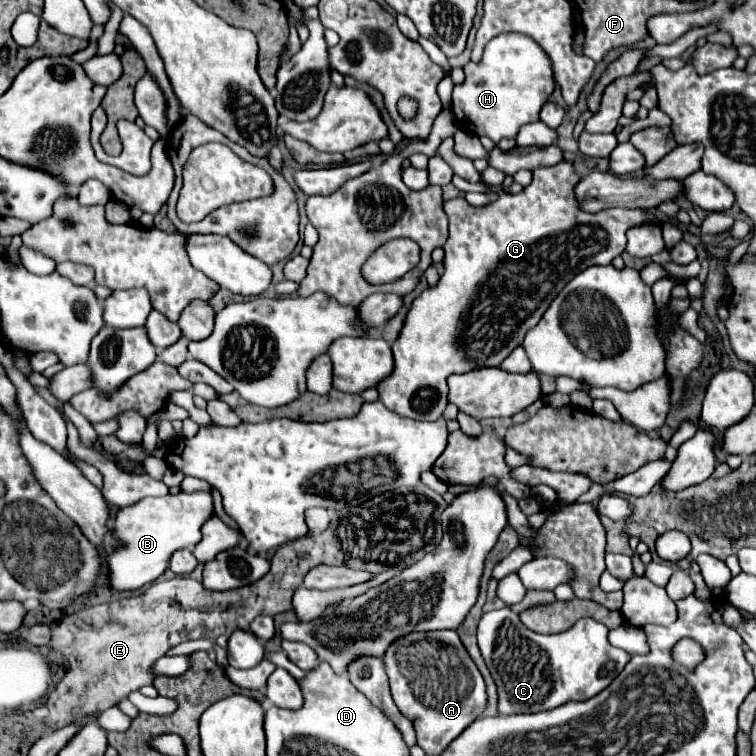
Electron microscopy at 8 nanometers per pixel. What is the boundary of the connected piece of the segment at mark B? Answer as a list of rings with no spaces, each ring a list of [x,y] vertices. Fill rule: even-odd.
[[[179,492],[167,494],[163,498],[143,498],[141,502],[121,508],[115,516],[113,528],[113,546],[109,548],[109,572],[111,572],[111,586],[115,590],[133,590],[157,580],[169,566],[169,556],[183,548],[193,548],[201,540],[201,526],[213,516],[213,498],[211,492]]]

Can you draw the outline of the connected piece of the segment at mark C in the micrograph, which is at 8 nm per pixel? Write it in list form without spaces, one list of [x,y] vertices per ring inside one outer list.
[[[508,605],[483,614],[477,640],[483,660],[497,684],[497,710],[503,716],[543,712],[565,702],[589,700],[605,690],[629,662],[627,652],[613,648],[607,640],[607,628],[593,618],[583,618],[561,634],[545,636],[525,628]]]

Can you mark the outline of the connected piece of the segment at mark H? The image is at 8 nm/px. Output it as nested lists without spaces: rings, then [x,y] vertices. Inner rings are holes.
[[[501,34],[493,38],[485,46],[483,60],[479,64],[469,62],[463,70],[465,70],[465,82],[461,86],[455,86],[453,90],[453,114],[459,126],[465,128],[465,118],[467,118],[469,132],[477,136],[487,136],[495,144],[503,138],[515,138],[521,126],[529,122],[537,122],[539,110],[547,102],[549,94],[553,92],[553,84],[555,84],[549,58],[529,36],[523,36],[523,34]]]

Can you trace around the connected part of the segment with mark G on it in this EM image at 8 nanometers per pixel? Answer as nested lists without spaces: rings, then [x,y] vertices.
[[[561,160],[559,164],[555,166],[541,166],[541,168],[535,168],[533,170],[533,182],[521,192],[521,194],[499,194],[499,198],[489,204],[489,206],[483,206],[483,208],[475,208],[471,206],[465,198],[453,198],[453,200],[447,200],[445,202],[445,214],[449,216],[449,240],[445,242],[443,250],[445,250],[445,274],[439,278],[437,286],[435,288],[427,288],[411,306],[409,314],[407,314],[407,320],[405,320],[405,326],[399,334],[399,338],[393,342],[393,356],[395,356],[395,370],[389,378],[385,378],[377,390],[379,390],[379,398],[381,402],[391,410],[391,412],[397,412],[399,416],[405,416],[405,418],[413,418],[413,420],[427,420],[427,422],[433,422],[437,418],[443,416],[445,408],[447,408],[447,378],[451,374],[463,374],[463,372],[469,372],[469,370],[475,370],[475,368],[485,368],[485,366],[499,366],[509,354],[511,350],[515,350],[527,330],[531,330],[539,320],[541,316],[545,314],[545,310],[549,308],[549,304],[553,302],[553,298],[557,296],[557,292],[561,292],[561,288],[575,276],[579,274],[581,270],[589,268],[589,266],[595,266],[595,264],[611,264],[611,260],[615,256],[619,256],[623,250],[625,250],[625,232],[627,228],[631,226],[637,226],[637,224],[661,224],[659,218],[655,218],[653,214],[645,212],[645,210],[627,210],[627,208],[609,208],[609,210],[601,210],[601,212],[585,212],[577,206],[577,198],[575,198],[575,186],[577,186],[577,180],[581,180],[581,176],[575,172],[573,168],[573,162],[567,162],[567,160]]]

